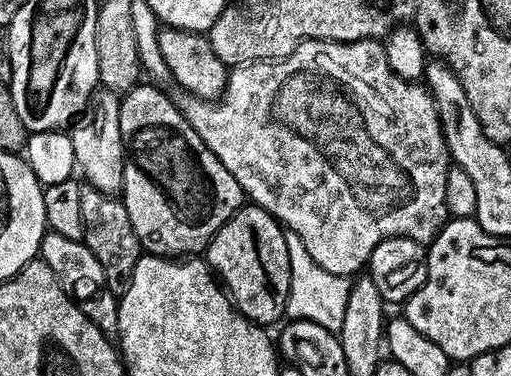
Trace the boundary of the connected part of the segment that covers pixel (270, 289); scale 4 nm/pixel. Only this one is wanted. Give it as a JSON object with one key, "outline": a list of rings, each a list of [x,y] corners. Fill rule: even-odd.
{"outline":[[[249,204],[235,213],[230,223],[226,223],[226,227],[222,227],[209,243],[206,264],[222,282],[237,313],[247,321],[261,327],[273,327],[285,320],[292,282],[288,233],[265,209]]]}

